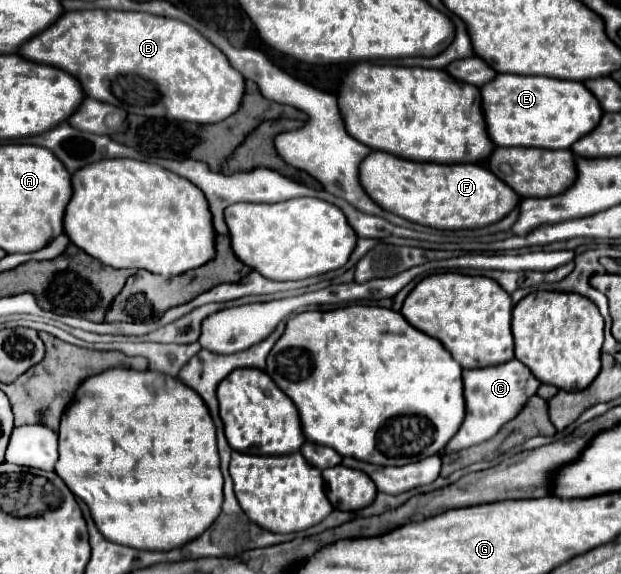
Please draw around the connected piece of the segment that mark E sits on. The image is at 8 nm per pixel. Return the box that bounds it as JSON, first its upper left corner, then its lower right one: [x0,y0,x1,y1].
[480,74,602,150]

